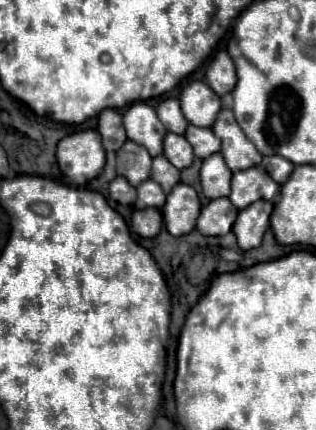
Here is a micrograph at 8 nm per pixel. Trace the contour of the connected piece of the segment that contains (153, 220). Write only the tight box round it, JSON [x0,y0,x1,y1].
[132,208,162,238]

